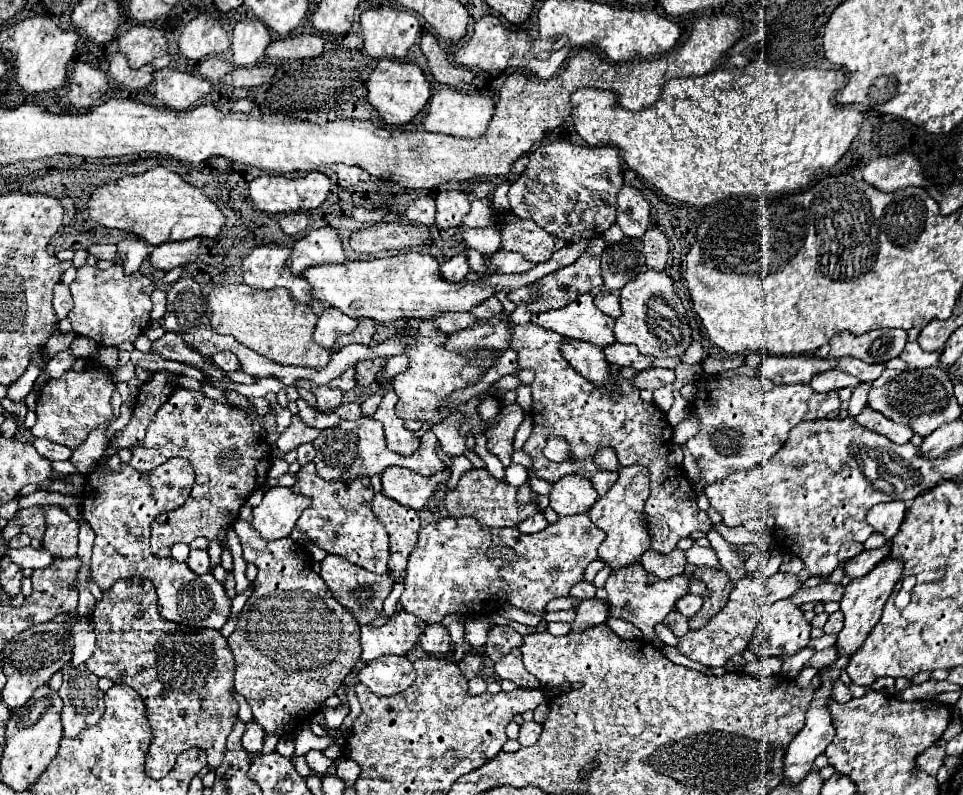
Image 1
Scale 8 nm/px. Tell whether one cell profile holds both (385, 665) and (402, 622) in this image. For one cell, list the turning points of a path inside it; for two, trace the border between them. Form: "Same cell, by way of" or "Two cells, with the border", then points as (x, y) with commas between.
Two cells, with the border (367, 663), (371, 662), (372, 660), (376, 660), (376, 658), (379, 658), (380, 656), (386, 654), (407, 656)

